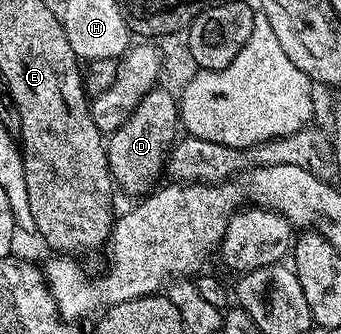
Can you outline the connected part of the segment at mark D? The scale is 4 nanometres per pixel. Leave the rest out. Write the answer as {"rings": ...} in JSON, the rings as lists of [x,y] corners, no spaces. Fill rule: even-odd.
{"rings":[[[162,86],[153,87],[139,102],[138,108],[131,113],[130,119],[107,139],[105,150],[113,183],[128,194],[147,195],[157,185],[156,180],[160,174],[163,175],[167,155],[171,153],[178,138],[177,130],[179,133],[177,97],[162,89]]]}

